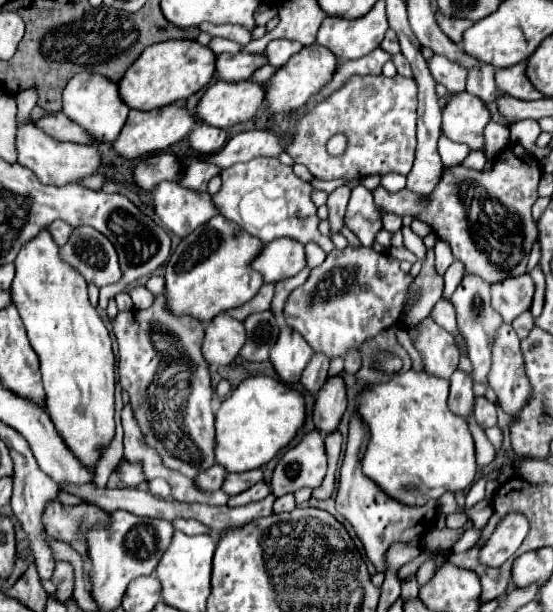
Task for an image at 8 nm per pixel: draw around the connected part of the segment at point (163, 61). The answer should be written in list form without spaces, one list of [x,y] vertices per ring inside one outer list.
[[[169,39],[147,47],[141,57],[127,69],[121,83],[121,99],[131,109],[149,111],[165,107],[175,101],[183,101],[207,87],[215,75],[217,55],[195,39]]]

